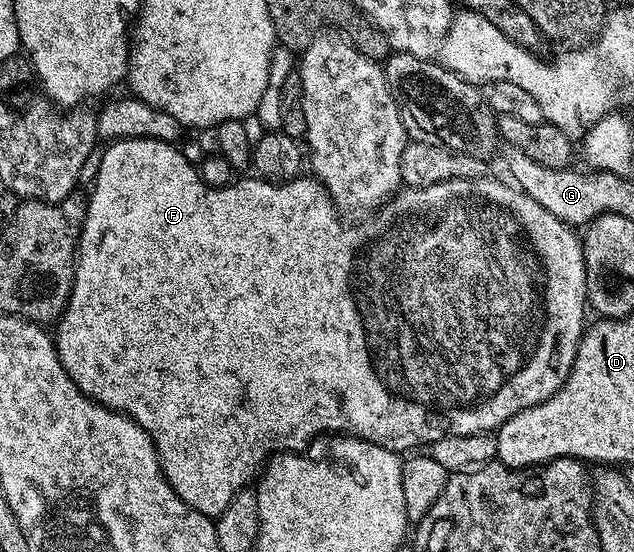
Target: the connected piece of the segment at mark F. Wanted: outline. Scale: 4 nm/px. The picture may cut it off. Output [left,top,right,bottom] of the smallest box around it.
[53,137,586,519]

